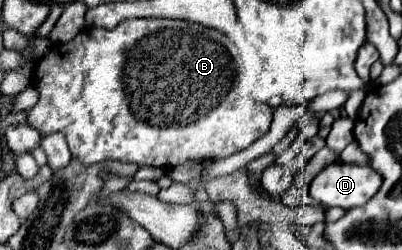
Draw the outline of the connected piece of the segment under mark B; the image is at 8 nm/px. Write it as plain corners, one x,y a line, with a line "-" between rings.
125,19
117,27
101,29
101,27
87,27
77,37
73,37
67,43
57,43
51,47
49,55
37,61
35,77
37,77
37,91
39,91
39,103
29,111
29,125
35,127
41,135
43,133
63,133
67,137
69,149
73,157
77,157
85,165
93,165
97,161
131,161
139,165
151,165
151,167
175,167
191,159
199,157
229,157
237,151
247,149
253,141
263,137
269,131
271,119
273,119
273,107
265,103
257,103
251,97
243,97
239,93
239,79
237,79
237,59
233,57
231,49
235,45
217,29
201,27
187,21
177,19

